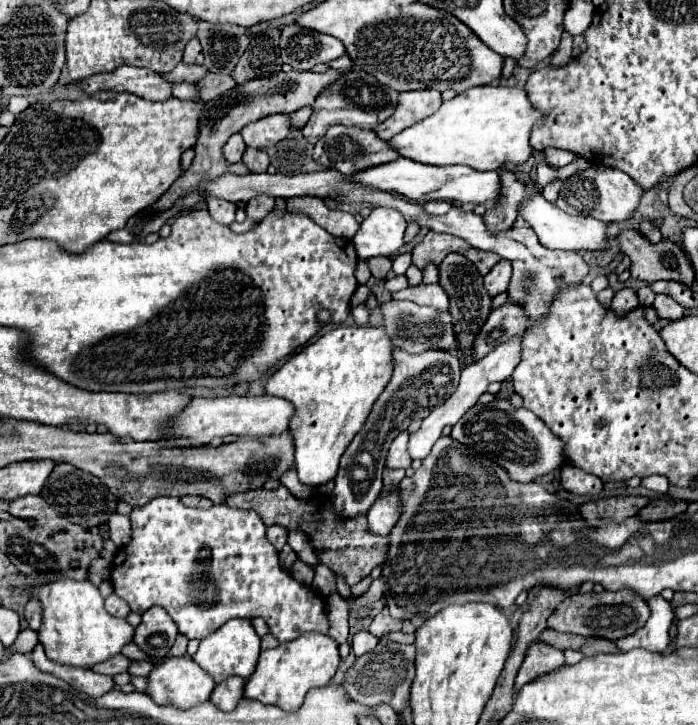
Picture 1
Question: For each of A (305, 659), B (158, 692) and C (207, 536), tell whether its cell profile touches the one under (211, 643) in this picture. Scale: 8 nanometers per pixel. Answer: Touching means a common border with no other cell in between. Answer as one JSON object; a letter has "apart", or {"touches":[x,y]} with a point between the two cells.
{"A":{"touches":[256,666]},"B":{"touches":[203,669]},"C":{"touches":[224,623]}}

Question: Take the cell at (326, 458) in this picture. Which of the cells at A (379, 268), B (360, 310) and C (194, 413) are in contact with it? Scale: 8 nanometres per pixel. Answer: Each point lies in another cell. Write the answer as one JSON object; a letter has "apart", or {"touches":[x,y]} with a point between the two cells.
{"A":"apart","B":{"touches":[358,324]},"C":{"touches":[288,401]}}

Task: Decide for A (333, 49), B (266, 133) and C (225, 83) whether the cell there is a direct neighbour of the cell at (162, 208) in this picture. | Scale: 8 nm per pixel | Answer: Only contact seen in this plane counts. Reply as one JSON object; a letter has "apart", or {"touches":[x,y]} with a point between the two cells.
{"A":{"touches":[301,70]},"B":{"touches":[262,117]},"C":{"touches":[220,94]}}

